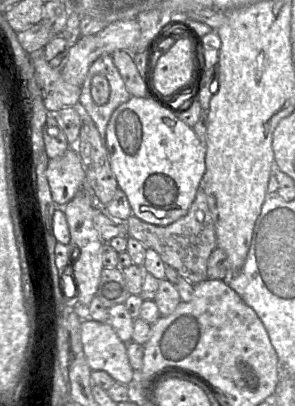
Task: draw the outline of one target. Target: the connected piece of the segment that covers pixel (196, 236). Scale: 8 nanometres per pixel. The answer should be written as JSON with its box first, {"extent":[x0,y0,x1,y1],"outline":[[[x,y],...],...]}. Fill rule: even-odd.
{"extent":[126,185,217,284],"outline":[[[201,185],[187,214],[177,221],[167,226],[158,226],[131,215],[126,220],[126,232],[128,238],[134,238],[146,248],[156,251],[165,264],[175,268],[180,277],[184,277],[192,284],[208,279],[207,262],[212,251],[217,247],[217,235],[207,196]]]}

